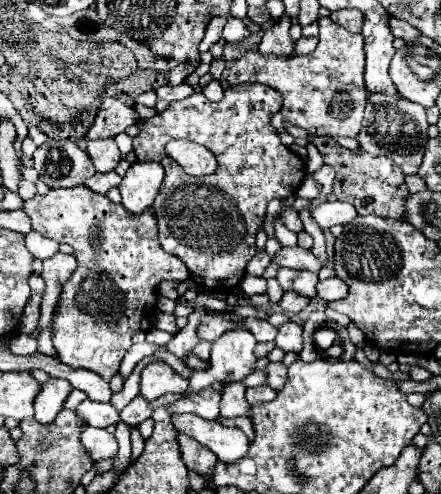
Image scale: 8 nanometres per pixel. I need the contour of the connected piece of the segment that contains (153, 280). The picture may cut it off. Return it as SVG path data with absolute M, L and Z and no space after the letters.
M86 186L66 190L56 188L50 190L46 196L36 194L32 200L24 202L22 210L30 216L32 230L56 242L68 242L74 248L74 256L78 262L76 270L62 288L62 304L58 308L58 314L54 316L52 340L58 358L72 368L86 368L100 374L104 380L110 380L118 372L120 362L128 352L128 348L136 342L142 342L146 332L150 330L156 312L158 284L166 278L188 280L190 272L186 264L160 248L156 216L152 210L132 214L122 204L114 204L110 202L108 196L96 194Z

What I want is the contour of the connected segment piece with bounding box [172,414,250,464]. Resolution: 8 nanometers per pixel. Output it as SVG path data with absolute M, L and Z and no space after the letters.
M174 414L172 424L178 432L208 446L220 460L232 464L246 456L248 438L240 428L222 426L218 420L206 420L196 414Z

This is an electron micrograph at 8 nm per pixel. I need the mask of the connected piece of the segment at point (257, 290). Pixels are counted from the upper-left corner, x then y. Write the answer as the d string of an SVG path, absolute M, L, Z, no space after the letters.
M246 274L244 280L238 284L238 288L240 288L244 294L248 294L248 296L252 296L252 294L266 294L266 280L260 278L260 276L250 276L250 274Z

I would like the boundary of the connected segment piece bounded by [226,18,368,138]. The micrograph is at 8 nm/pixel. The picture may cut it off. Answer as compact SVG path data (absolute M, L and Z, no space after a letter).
M320 18L320 44L310 54L272 56L258 50L244 52L226 72L230 84L262 82L284 96L282 118L314 136L350 136L362 128L368 92L364 86L364 38L348 32L330 18Z

